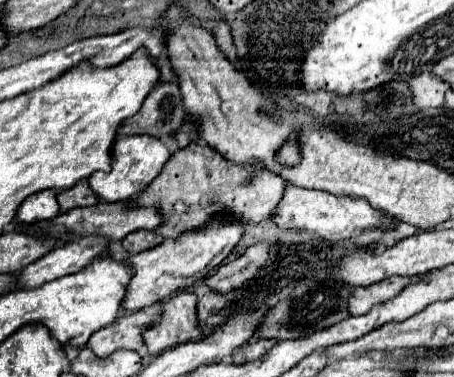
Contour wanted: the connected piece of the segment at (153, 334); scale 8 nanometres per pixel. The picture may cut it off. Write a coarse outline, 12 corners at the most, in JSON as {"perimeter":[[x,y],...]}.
{"perimeter":[[187,290],[161,300],[161,322],[143,330],[149,354],[203,336]]}

